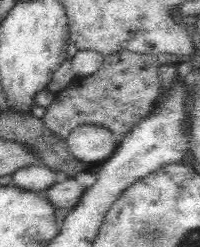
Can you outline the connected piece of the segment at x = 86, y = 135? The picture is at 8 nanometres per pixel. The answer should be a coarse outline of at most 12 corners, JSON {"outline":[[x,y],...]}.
{"outline":[[82,125],[66,143],[78,162],[92,166],[119,144],[109,129]]}

